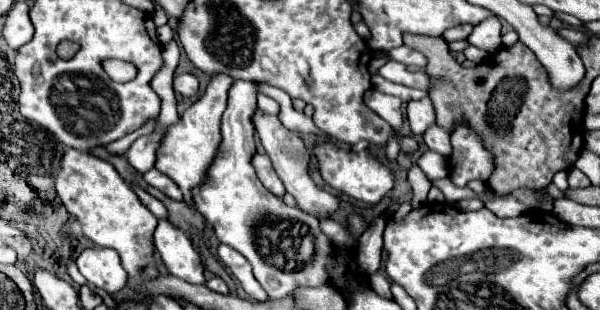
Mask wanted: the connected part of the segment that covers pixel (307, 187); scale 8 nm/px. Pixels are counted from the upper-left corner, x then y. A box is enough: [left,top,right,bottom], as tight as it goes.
[254,113,340,219]

